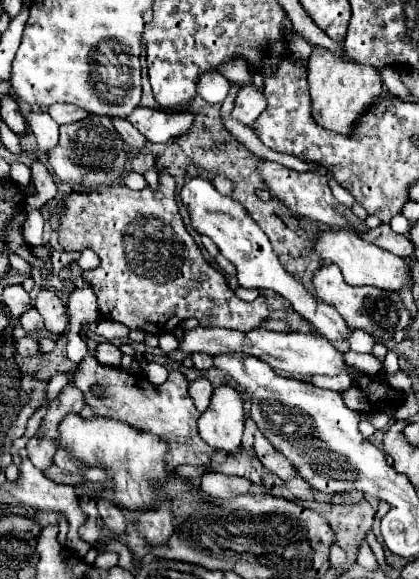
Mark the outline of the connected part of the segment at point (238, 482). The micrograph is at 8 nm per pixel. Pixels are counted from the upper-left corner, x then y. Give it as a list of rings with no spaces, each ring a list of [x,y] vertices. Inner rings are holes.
[[[204,474],[202,476],[202,488],[218,498],[236,498],[250,492],[250,486],[254,486],[248,478],[240,476],[226,476],[226,474]]]

